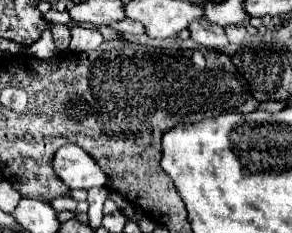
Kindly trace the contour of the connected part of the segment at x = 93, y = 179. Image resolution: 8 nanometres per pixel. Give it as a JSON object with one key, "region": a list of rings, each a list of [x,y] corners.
{"region":[[[76,145],[60,147],[52,159],[52,167],[58,179],[68,183],[68,189],[92,189],[106,183],[106,175],[96,167],[96,161]]]}

